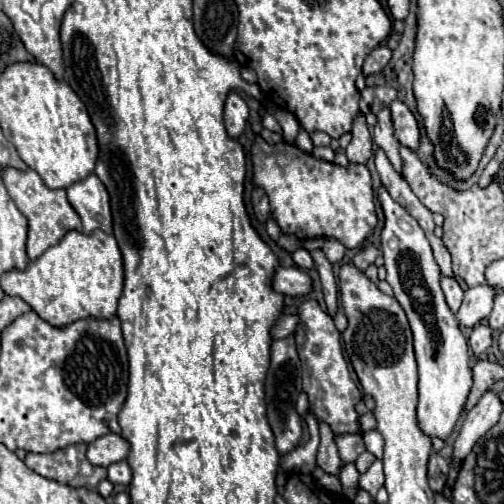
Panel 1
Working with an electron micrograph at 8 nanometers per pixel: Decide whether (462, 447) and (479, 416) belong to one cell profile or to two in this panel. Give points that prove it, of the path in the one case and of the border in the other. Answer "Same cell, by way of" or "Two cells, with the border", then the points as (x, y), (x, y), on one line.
Same cell, by way of (471, 432)

